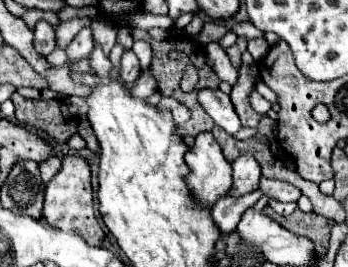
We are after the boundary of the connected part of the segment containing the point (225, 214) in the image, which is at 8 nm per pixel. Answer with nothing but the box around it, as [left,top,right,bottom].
[211,190,263,236]

